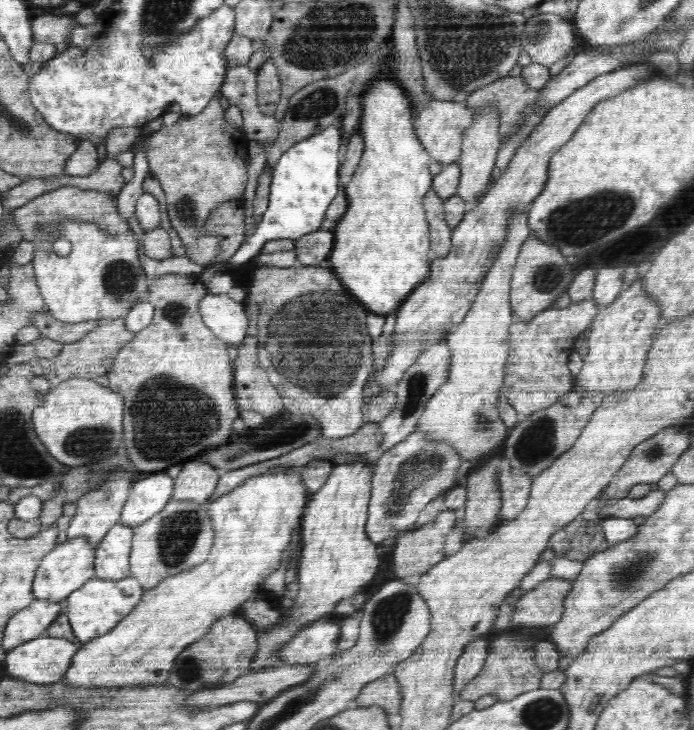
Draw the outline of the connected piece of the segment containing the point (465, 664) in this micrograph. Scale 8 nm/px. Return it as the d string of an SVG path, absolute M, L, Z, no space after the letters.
M484 636L476 639L466 646L455 666L453 687L456 696L464 690L464 687L470 680L478 676L486 660L486 656L488 656L490 648L488 640Z

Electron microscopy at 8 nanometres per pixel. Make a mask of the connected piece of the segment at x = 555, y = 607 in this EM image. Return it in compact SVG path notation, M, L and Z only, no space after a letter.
M551 576L538 588L523 592L511 613L511 624L526 629L556 625L564 615L564 600L572 586L572 581Z

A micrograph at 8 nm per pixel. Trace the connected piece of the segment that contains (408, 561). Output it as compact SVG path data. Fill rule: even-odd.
M444 509L432 522L414 530L406 530L393 543L393 567L395 576L405 578L411 574L428 572L432 566L444 560L444 544L456 524L456 512Z

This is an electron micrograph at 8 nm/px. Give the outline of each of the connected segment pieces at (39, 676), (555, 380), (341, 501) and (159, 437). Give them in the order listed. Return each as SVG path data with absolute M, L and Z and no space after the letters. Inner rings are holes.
M41 635L35 640L26 642L8 652L6 660L2 662L5 676L22 681L32 681L36 684L60 683L66 670L70 668L74 654L81 648L80 644L65 639Z
M590 297L571 303L565 308L550 306L536 313L528 322L513 322L510 325L510 348L500 397L506 398L522 418L549 407L564 394L575 389L575 376L568 368L568 356L574 351L578 334L584 332L601 309Z
M371 453L357 455L357 457L358 460L354 463L333 465L325 484L317 492L310 494L300 526L301 540L304 542L304 546L301 546L302 550L300 550L302 552L300 554L300 570L298 570L296 581L300 585L300 589L294 599L295 605L286 612L283 622L278 627L258 631L259 650L254 654L249 672L280 666L278 652L286 646L286 642L290 642L290 639L293 639L306 626L334 613L334 609L340 602L345 601L346 598L352 598L360 590L364 590L372 582L372 576L376 576L378 564L380 564L378 553L376 553L378 544L374 544L365 533L374 469L374 466L368 462L374 462L375 458Z
M164 274L162 276L155 276L150 278L148 301L155 308L152 322L146 328L135 333L135 337L126 343L126 346L122 347L122 350L116 356L116 362L112 365L110 372L107 372L108 380L110 381L109 388L122 395L124 398L124 404L126 408L126 416L123 420L123 438L126 446L126 454L130 457L130 462L134 464L134 468L138 468L138 471L158 473L158 470L162 468L170 468L170 466L176 466L181 464L184 460L188 460L190 456L194 454L200 454L202 450L209 450L211 447L218 447L224 444L224 440L228 440L233 433L232 422L239 417L239 410L237 402L235 401L235 394L233 393L234 387L234 367L233 361L228 355L226 350L228 344L220 340L202 320L199 311L199 302L204 298L204 295L208 293L207 288L201 281L200 274Z

